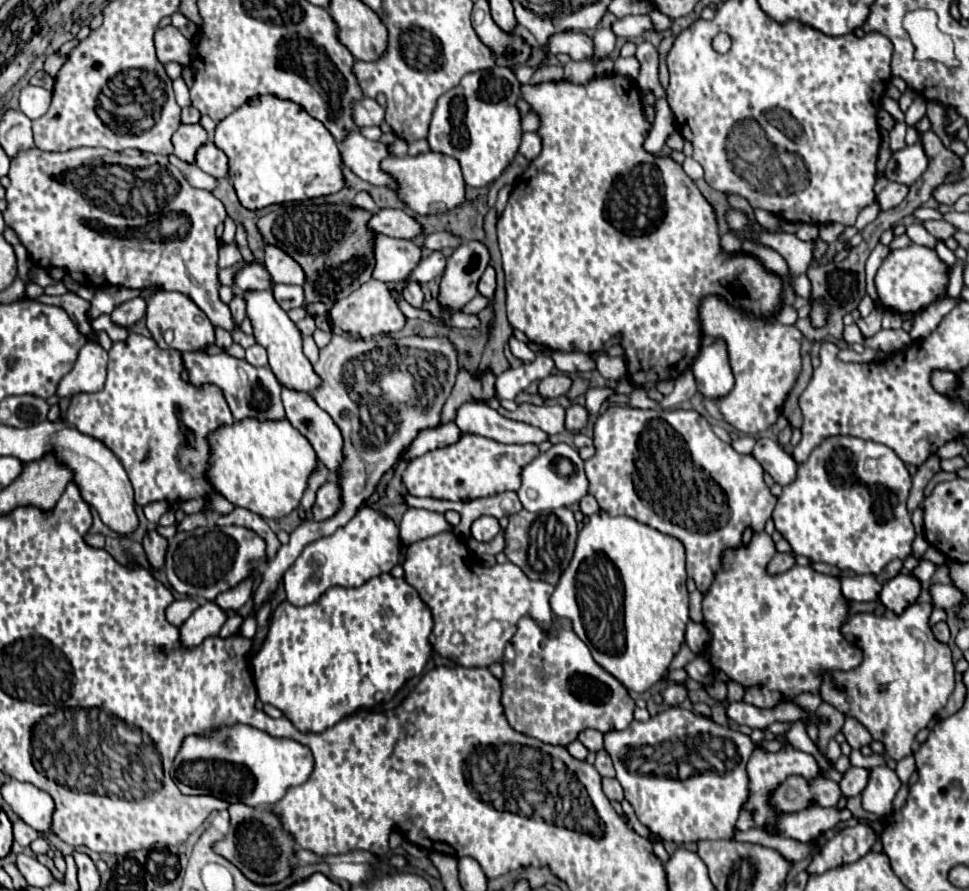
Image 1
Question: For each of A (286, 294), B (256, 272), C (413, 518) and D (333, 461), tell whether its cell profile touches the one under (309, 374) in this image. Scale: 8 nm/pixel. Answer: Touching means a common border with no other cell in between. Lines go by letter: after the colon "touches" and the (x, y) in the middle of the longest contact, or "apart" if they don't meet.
A: touches (277, 302)
B: touches (256, 290)
C: apart
D: touches (297, 390)

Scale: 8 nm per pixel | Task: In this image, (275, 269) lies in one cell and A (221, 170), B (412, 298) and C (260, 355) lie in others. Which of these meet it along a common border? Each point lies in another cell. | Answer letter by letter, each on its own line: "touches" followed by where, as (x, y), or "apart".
A: apart
B: apart
C: apart

